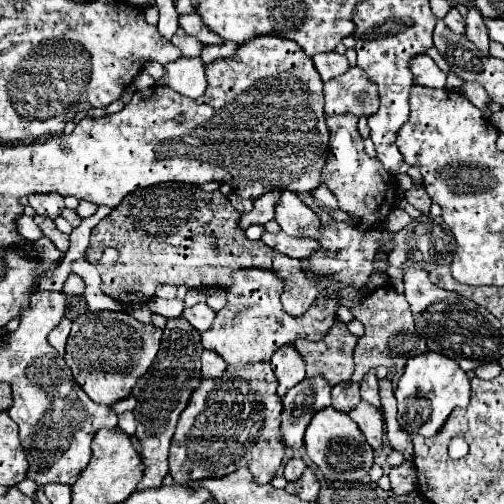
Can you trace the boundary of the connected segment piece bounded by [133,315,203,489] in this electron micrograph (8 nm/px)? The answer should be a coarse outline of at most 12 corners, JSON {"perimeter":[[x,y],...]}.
{"perimeter":[[167,319],[159,353],[135,385],[145,475],[169,471],[177,419],[199,387],[201,333]]}

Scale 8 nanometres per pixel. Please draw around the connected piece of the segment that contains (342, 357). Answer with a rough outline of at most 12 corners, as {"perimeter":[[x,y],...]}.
{"perimeter":[[335,321],[321,341],[295,339],[307,377],[351,377],[359,337]]}

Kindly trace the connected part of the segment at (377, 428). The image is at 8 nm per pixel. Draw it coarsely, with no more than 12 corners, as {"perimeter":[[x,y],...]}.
{"perimeter":[[361,401],[349,411],[367,443],[379,449],[385,421],[377,407]]}

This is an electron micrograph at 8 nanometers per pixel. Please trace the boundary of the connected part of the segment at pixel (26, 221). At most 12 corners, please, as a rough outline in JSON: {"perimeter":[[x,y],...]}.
{"perimeter":[[21,215],[17,219],[17,231],[34,242],[42,232],[33,217]]}

